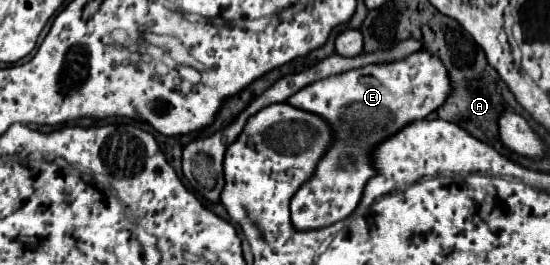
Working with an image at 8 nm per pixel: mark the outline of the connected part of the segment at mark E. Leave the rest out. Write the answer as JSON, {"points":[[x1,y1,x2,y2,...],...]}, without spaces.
{"points":[[422,50,394,64,364,66,352,72,336,74,296,92,288,104,326,118,334,128,336,140,332,150,328,150,320,160,312,180,308,180,292,198,290,210,294,228,300,232,318,230,350,216,360,202,364,184,370,176,374,176,370,150,390,134,398,132,400,126,426,118,446,100,446,94,450,94,446,68]]}

